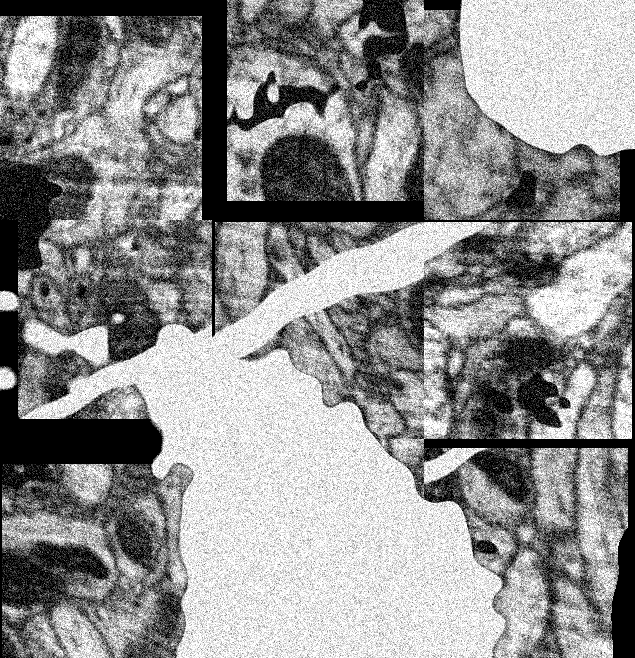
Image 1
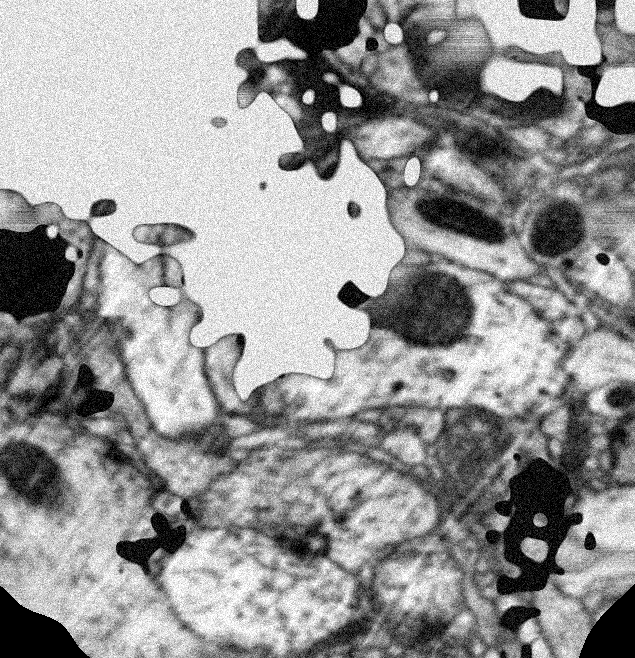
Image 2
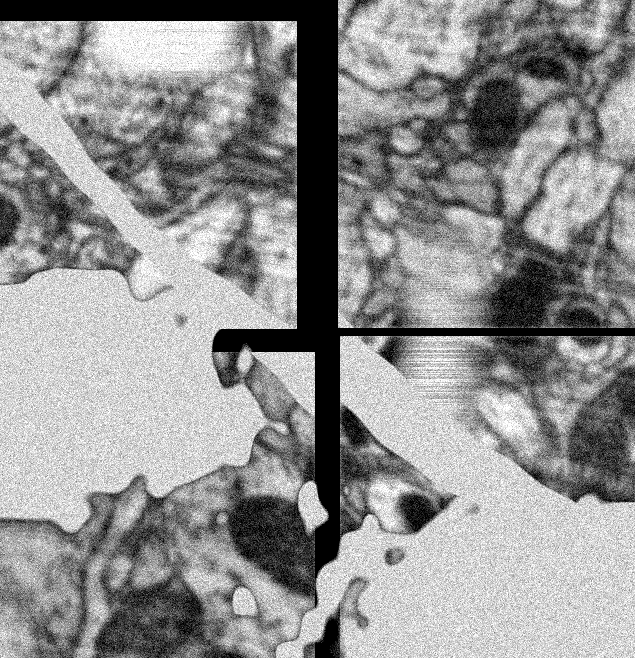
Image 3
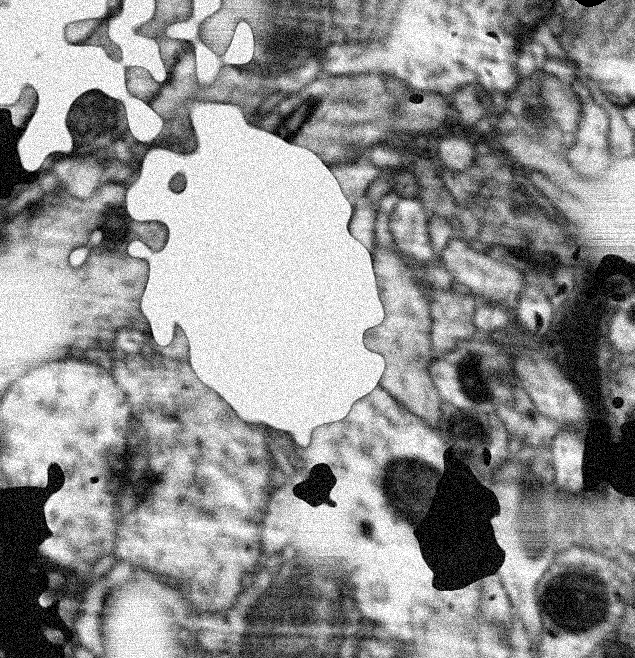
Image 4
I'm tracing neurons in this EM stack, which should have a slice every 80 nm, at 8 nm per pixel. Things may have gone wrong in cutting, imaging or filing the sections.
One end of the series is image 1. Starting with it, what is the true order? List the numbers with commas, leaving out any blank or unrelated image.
1, 3, 2, 4

